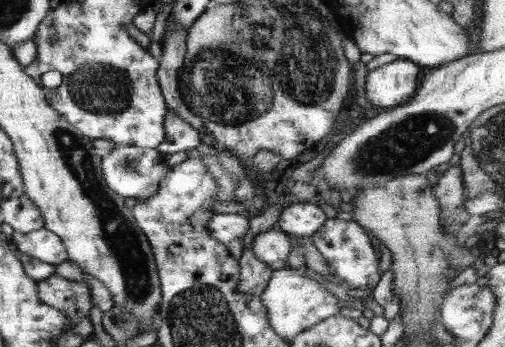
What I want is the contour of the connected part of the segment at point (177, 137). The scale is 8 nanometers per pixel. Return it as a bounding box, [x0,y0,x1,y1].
[157,111,201,155]

